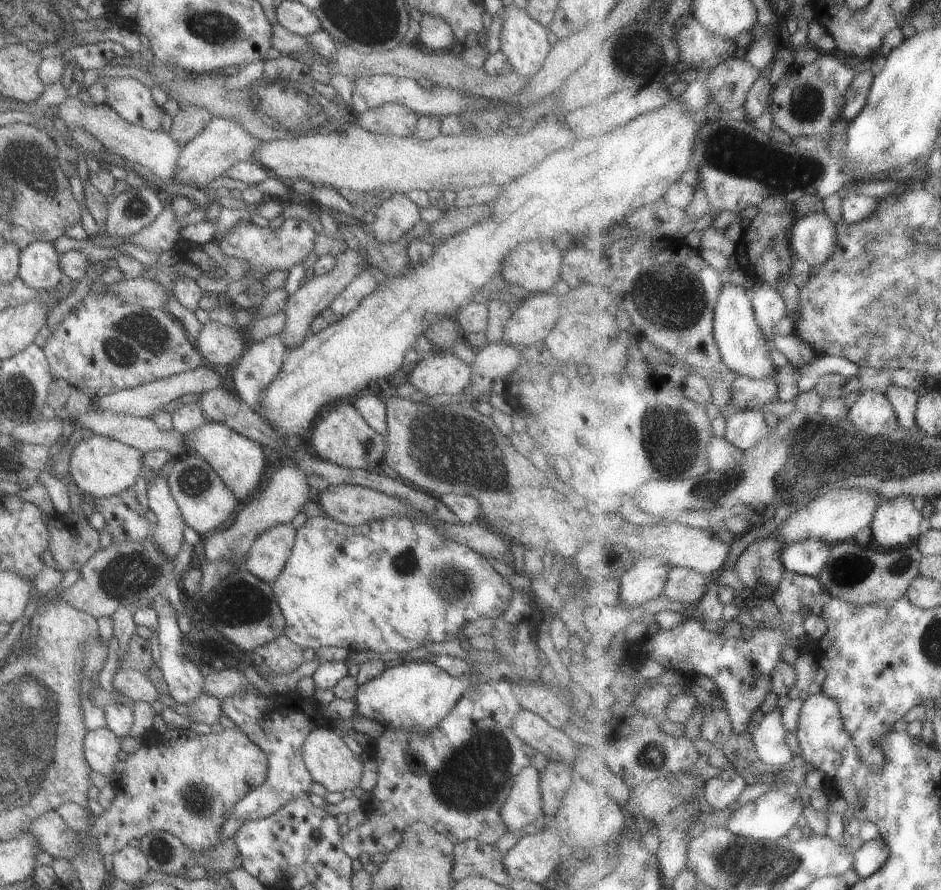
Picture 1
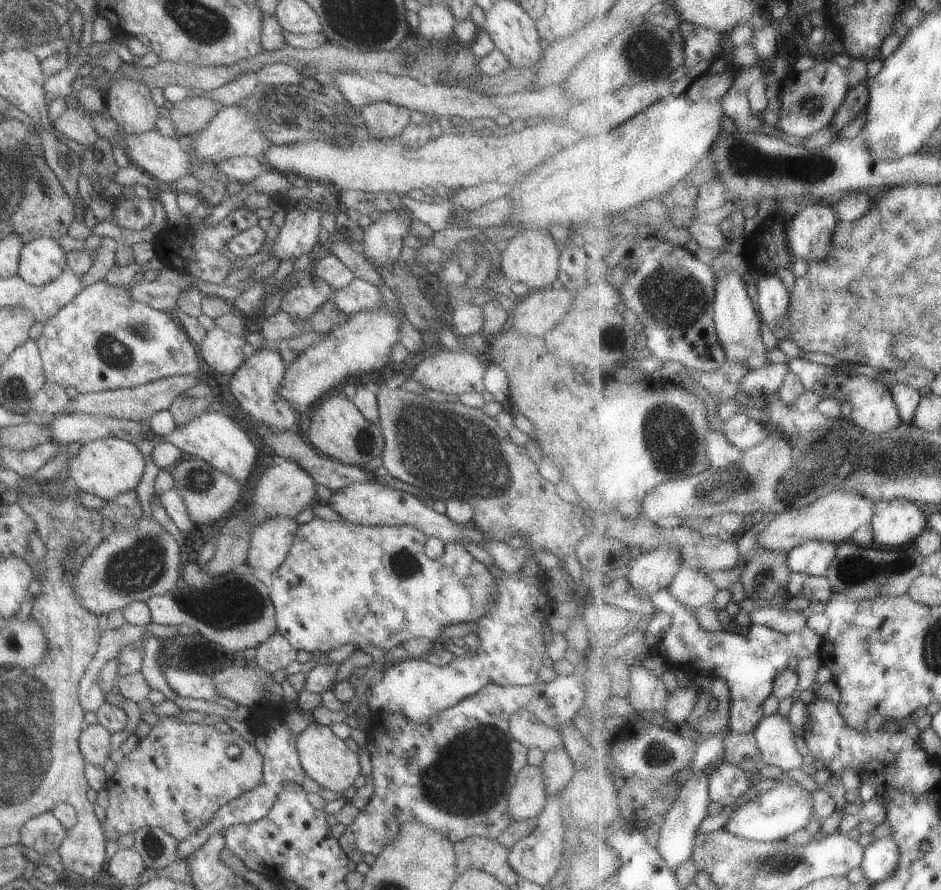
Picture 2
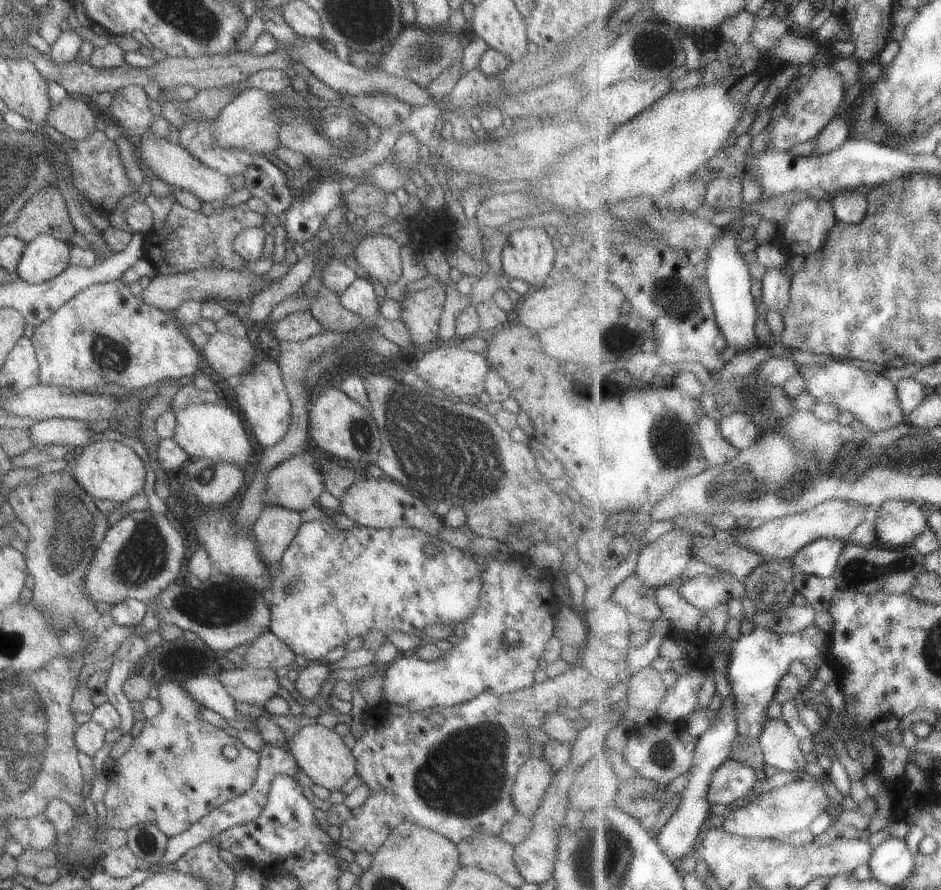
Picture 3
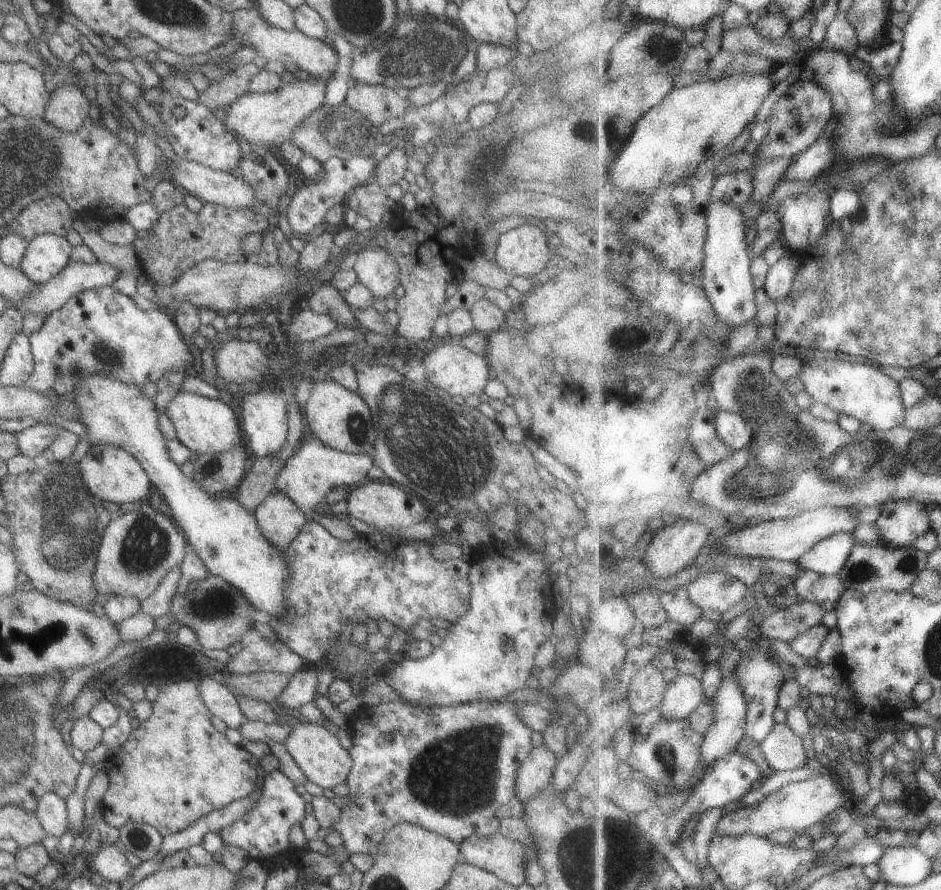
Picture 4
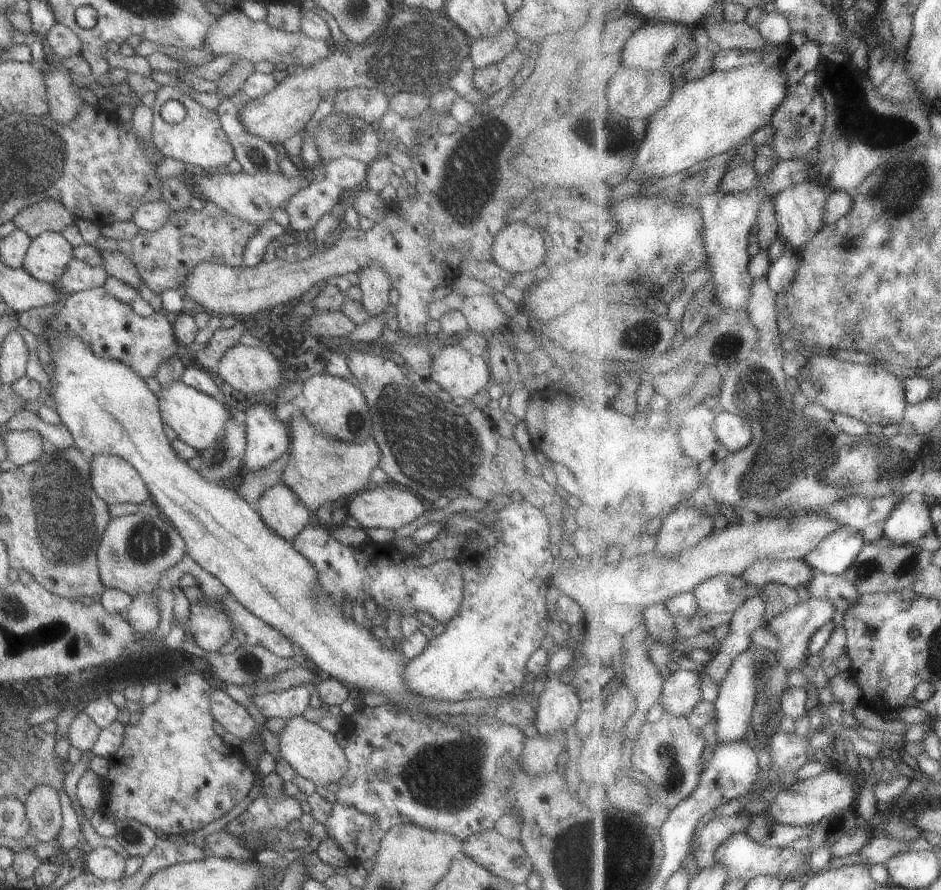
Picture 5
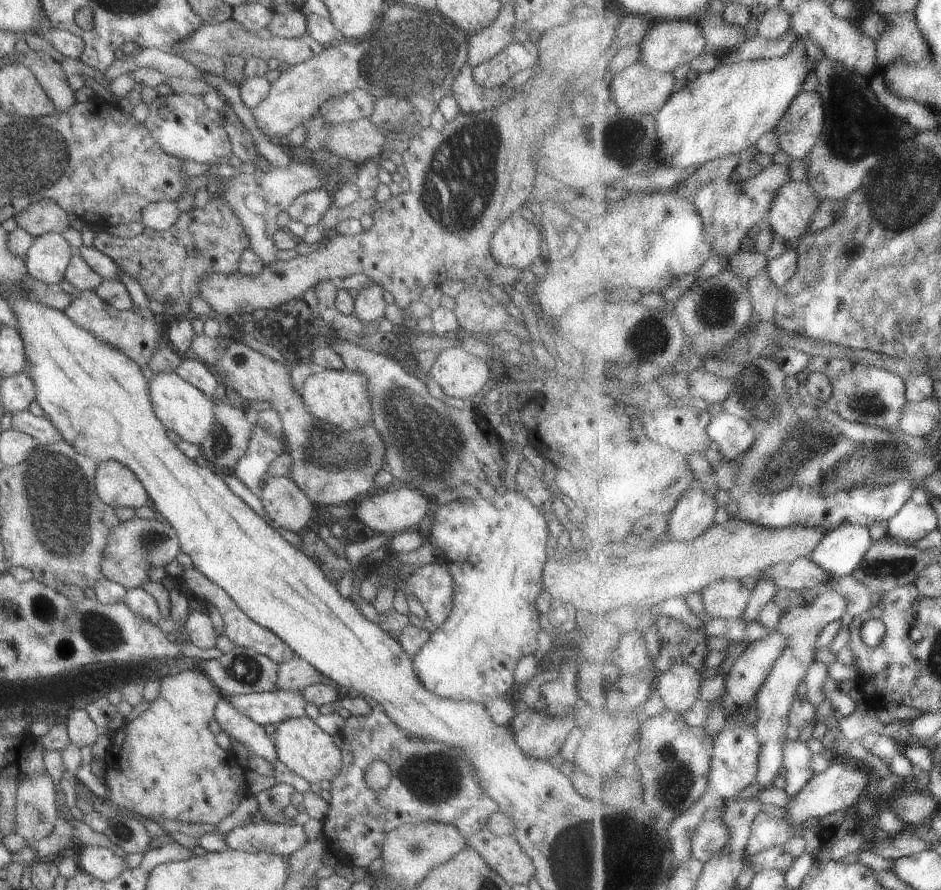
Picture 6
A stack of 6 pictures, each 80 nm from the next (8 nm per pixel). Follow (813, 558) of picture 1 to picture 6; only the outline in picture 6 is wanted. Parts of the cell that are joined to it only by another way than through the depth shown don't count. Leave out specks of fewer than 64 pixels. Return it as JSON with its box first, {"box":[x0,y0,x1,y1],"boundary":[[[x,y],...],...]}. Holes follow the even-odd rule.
{"box":[809,523,874,577],"boundary":[[[847,523],[829,530],[809,557],[833,577],[844,577],[861,564],[874,542],[870,527]]]}

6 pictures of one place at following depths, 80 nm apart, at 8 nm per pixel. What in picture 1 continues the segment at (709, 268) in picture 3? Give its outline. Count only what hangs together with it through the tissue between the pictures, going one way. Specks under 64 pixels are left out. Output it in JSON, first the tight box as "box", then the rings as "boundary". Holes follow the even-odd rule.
{"box":[714,280,777,379],"boundary":[[[724,280],[724,287],[716,302],[714,314],[714,335],[719,345],[723,362],[737,376],[743,375],[754,379],[766,379],[777,374],[777,366],[771,359],[772,343],[763,334],[759,326],[751,293],[744,287]]]}

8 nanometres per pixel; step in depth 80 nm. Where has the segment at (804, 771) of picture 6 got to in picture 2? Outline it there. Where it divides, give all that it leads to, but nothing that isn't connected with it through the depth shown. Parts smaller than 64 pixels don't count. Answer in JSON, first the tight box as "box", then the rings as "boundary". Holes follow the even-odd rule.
{"box":[753,713,804,772],"boundary":[[[779,713],[761,719],[753,734],[766,764],[779,766],[784,772],[802,768],[804,756],[797,750],[793,731],[791,722]]]}

